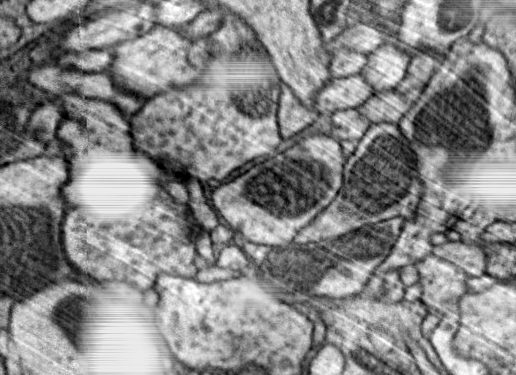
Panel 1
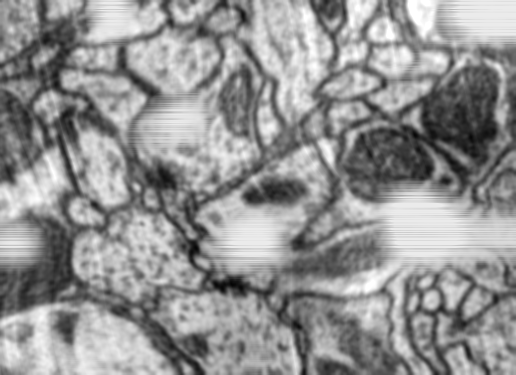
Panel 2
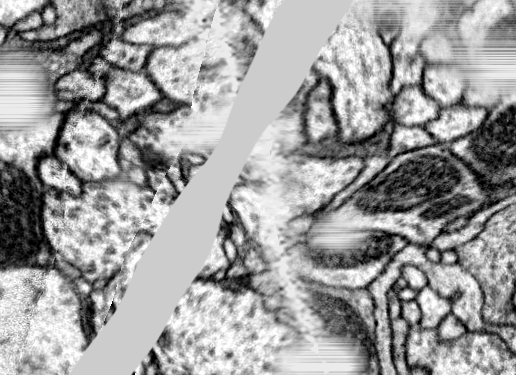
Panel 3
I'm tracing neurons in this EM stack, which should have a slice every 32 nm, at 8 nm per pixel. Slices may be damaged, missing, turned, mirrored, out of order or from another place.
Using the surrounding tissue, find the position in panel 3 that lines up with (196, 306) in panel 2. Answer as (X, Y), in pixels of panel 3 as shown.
(190, 297)

